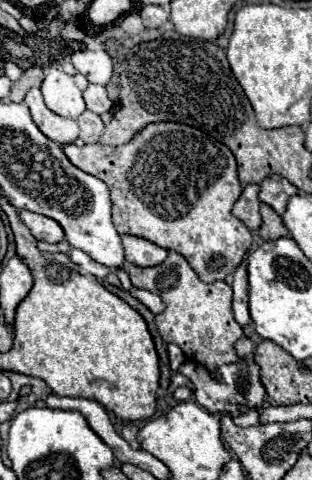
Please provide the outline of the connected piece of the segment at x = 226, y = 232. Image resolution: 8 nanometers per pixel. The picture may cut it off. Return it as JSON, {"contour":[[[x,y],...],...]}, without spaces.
{"contour":[[[150,123],[120,147],[108,147],[102,143],[78,147],[70,143],[62,149],[72,165],[88,171],[108,185],[112,199],[112,223],[120,235],[138,235],[164,249],[178,251],[204,283],[226,279],[238,269],[248,253],[252,233],[238,217],[232,215],[232,207],[242,193],[236,159],[226,145],[208,137],[200,129],[182,123]]]}

